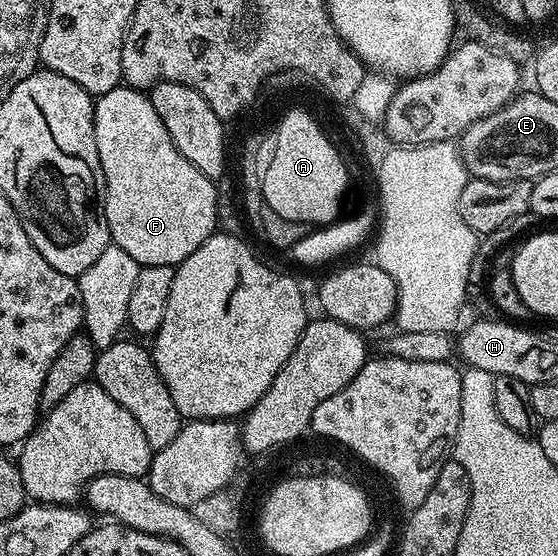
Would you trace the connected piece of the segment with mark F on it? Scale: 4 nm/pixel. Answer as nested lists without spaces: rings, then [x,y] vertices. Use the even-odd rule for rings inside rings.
[[[119,87],[101,94],[94,102],[94,134],[102,168],[106,218],[113,244],[132,255],[132,259],[142,267],[176,267],[214,236],[220,225],[215,182],[192,167],[184,155],[180,155],[176,143],[172,143],[172,135],[168,135],[168,127],[164,127],[160,115],[156,115],[156,107],[152,107],[149,96],[143,90]]]

